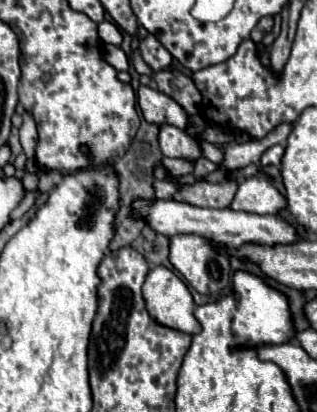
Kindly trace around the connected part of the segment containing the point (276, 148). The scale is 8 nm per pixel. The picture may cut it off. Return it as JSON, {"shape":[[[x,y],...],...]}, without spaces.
{"shape":[[[273,145],[269,147],[263,157],[261,157],[261,165],[281,165],[281,157],[283,157],[283,147],[281,145]]]}

